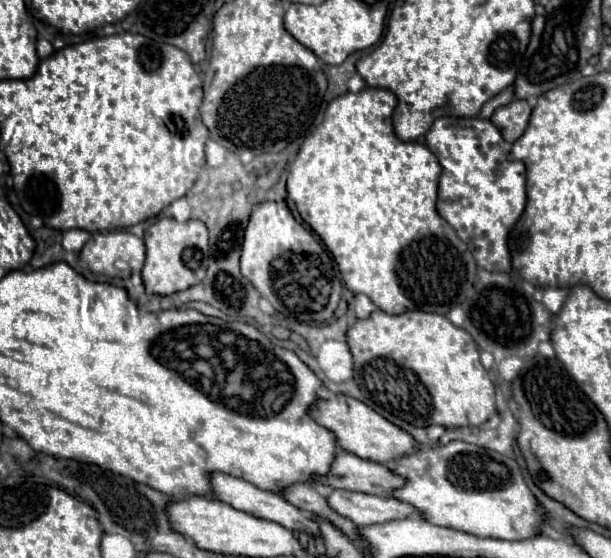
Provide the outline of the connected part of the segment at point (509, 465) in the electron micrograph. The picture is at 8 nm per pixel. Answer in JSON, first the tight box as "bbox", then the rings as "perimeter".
{"bbox":[391,440,547,540],"perimeter":[[[461,440],[449,442],[447,446],[437,446],[431,450],[419,450],[413,456],[405,456],[391,466],[407,484],[393,492],[393,498],[403,500],[419,508],[427,520],[433,524],[443,524],[455,530],[471,532],[475,536],[495,536],[499,540],[525,540],[527,536],[537,536],[539,528],[547,522],[547,512],[539,504],[537,496],[529,490],[523,480],[519,464],[495,450],[487,450],[475,444],[465,444]]]}

